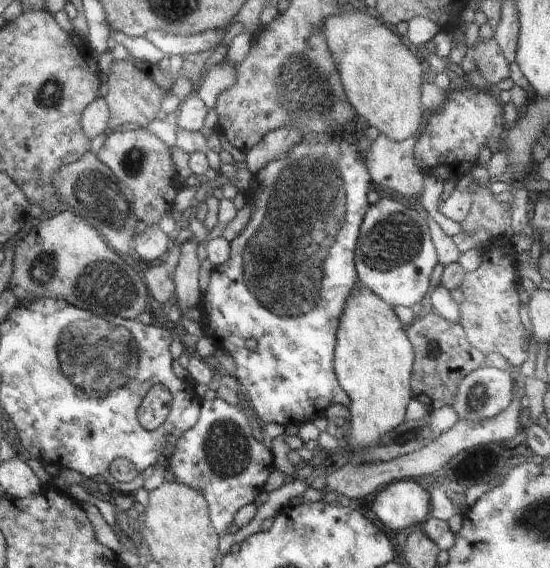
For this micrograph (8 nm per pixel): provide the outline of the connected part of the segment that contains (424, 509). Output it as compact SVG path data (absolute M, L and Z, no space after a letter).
M402 479L384 486L377 494L370 498L370 509L376 515L378 524L384 531L399 533L399 529L409 528L413 523L421 523L429 513L429 494L417 481Z

